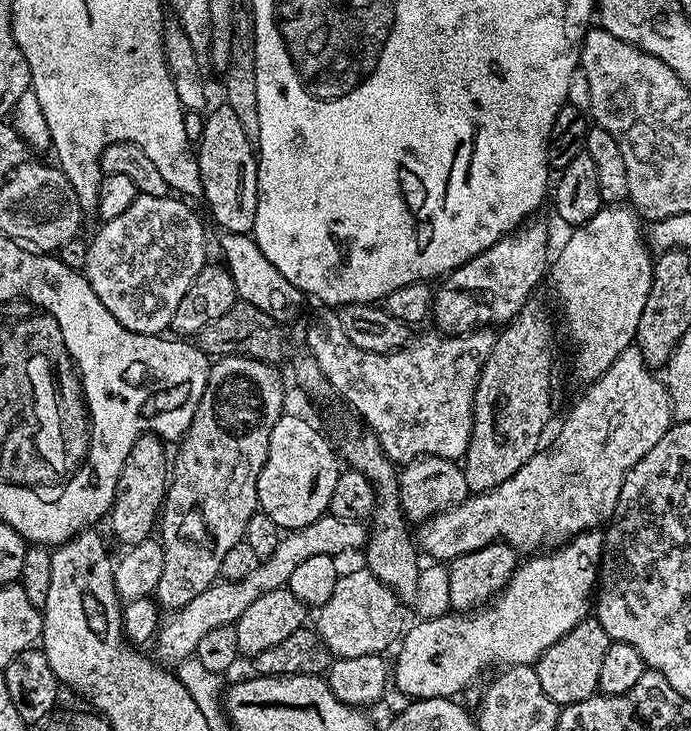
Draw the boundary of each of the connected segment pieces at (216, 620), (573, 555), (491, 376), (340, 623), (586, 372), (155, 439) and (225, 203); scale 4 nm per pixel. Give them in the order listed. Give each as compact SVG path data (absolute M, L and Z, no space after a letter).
M331 514L319 516L305 528L293 528L285 531L281 535L278 546L274 546L274 554L259 561L256 568L250 570L250 574L246 574L246 578L242 578L238 582L214 583L206 590L202 590L202 594L198 594L198 598L193 598L191 602L186 602L186 606L173 611L169 615L172 617L168 621L165 619L155 634L154 645L156 644L157 652L155 655L161 661L172 660L172 662L179 662L191 657L195 653L198 641L204 635L210 634L210 630L227 624L235 625L236 620L242 618L242 614L246 614L246 606L250 606L254 602L254 598L258 598L270 590L285 587L290 574L294 574L294 570L299 564L306 562L306 558L315 556L340 558L343 552L358 551L357 553L359 553L367 545L369 531L369 525L363 520L351 520L350 518L339 520Z
M599 531L584 532L571 540L553 547L549 556L532 554L517 567L510 582L498 593L490 606L471 614L449 614L437 620L420 620L409 627L399 641L400 653L394 660L394 688L405 692L408 698L425 700L435 696L455 697L487 664L511 666L513 664L535 665L536 659L558 638L570 634L578 622L589 619L594 608L594 589L598 584L598 565L604 554L604 537Z
M529 300L513 320L496 332L494 346L480 371L472 407L472 437L462 461L469 493L489 492L494 486L502 486L510 474L518 474L529 458L540 451L540 435L552 420L552 332L548 329L548 312L538 300Z
M367 567L337 575L334 594L319 605L314 631L321 644L336 658L358 658L362 654L384 654L405 631L405 605Z
M628 206L601 207L600 212L594 214L594 218L590 218L584 224L575 225L569 232L572 233L569 234L568 241L561 246L560 253L557 256L555 253L554 259L551 261L546 273L546 284L552 287L552 296L556 299L557 306L560 307L560 320L564 323L564 332L568 335L569 342L572 343L572 372L581 380L581 385L587 386L592 381L597 380L602 374L606 374L606 370L616 361L618 354L622 354L622 350L633 347L636 331L638 330L638 321L642 319L642 306L646 306L646 298L650 298L650 282L652 281L652 265L654 260L650 255L645 233L642 231L641 217Z
M155 434L137 436L134 446L130 446L128 462L118 474L118 486L114 490L109 515L114 521L116 540L124 546L149 539L157 527L170 479L170 452L164 449L164 444L165 441Z
M226 103L217 104L216 109L213 107L204 116L202 138L196 148L202 200L203 203L208 203L208 208L216 219L212 220L217 229L225 232L251 233L258 206L256 181L258 152L246 130L242 130L242 122L238 122L234 110L230 110L230 106Z

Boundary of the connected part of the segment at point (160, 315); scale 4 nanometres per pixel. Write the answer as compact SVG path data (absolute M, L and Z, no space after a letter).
M137 194L123 214L103 221L96 237L88 240L84 276L94 294L98 294L98 302L102 302L102 306L106 306L106 310L110 310L110 314L114 314L114 318L118 318L126 330L147 336L163 333L172 323L178 302L182 302L186 290L190 290L190 282L194 282L194 278L198 278L200 271L206 267L206 246L203 245L203 228L206 224L196 217L191 207L195 208L180 198Z

